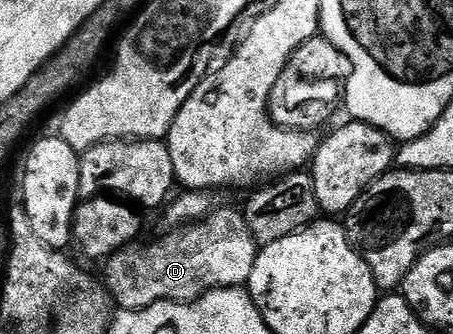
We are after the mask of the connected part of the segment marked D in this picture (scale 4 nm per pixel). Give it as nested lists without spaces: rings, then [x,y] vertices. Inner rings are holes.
[[[215,208],[203,221],[175,228],[167,237],[162,237],[151,249],[127,247],[119,250],[105,262],[105,288],[112,294],[112,301],[119,310],[147,309],[157,301],[199,301],[205,293],[214,289],[237,289],[245,286],[252,275],[252,267],[260,248],[248,227],[245,216],[234,209]]]

